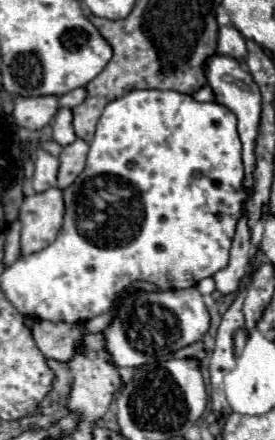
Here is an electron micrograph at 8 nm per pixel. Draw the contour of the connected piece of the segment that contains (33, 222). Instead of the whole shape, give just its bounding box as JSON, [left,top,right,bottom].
[19,188,63,256]

